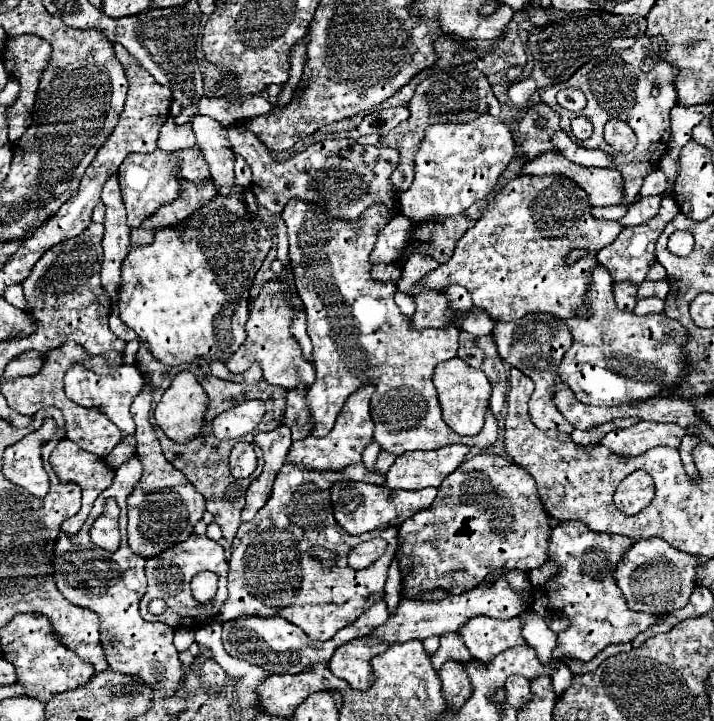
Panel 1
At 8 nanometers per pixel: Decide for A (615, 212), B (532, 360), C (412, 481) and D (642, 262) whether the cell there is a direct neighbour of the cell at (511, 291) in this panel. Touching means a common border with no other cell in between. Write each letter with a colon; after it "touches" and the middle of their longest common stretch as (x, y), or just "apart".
A: touches (601, 218)
B: touches (531, 312)
C: apart
D: touches (608, 243)

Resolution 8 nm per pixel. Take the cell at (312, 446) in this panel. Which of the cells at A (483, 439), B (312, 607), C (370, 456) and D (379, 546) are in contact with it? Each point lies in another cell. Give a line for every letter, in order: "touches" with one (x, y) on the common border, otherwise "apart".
A: touches (345, 402)
B: touches (322, 471)
C: touches (364, 449)
D: apart

